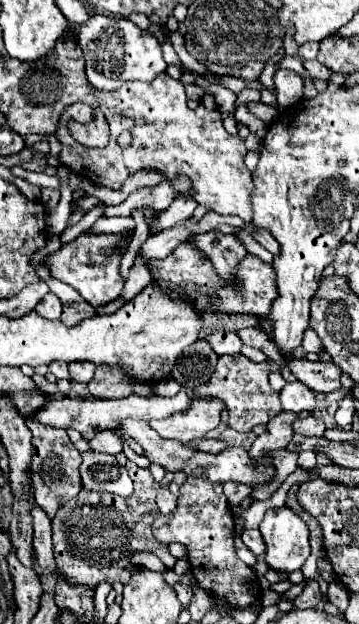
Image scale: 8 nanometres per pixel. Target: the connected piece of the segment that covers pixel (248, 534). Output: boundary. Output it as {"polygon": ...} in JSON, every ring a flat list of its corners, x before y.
{"polygon":[[243,530,241,538,243,538,243,544,245,544,255,556,261,556,261,554,265,552,265,542,261,540,261,532,259,532,259,530]]}

